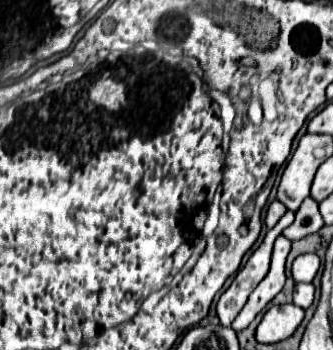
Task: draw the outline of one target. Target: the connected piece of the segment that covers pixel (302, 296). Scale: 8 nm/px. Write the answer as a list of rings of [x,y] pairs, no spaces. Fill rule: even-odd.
[[[297,284],[295,286],[295,296],[293,302],[301,308],[309,308],[315,298],[315,286],[313,284]]]

